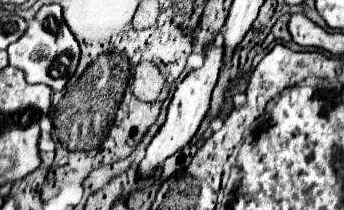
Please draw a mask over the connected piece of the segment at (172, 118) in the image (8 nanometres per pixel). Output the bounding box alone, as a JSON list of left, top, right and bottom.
[137,47,223,179]

